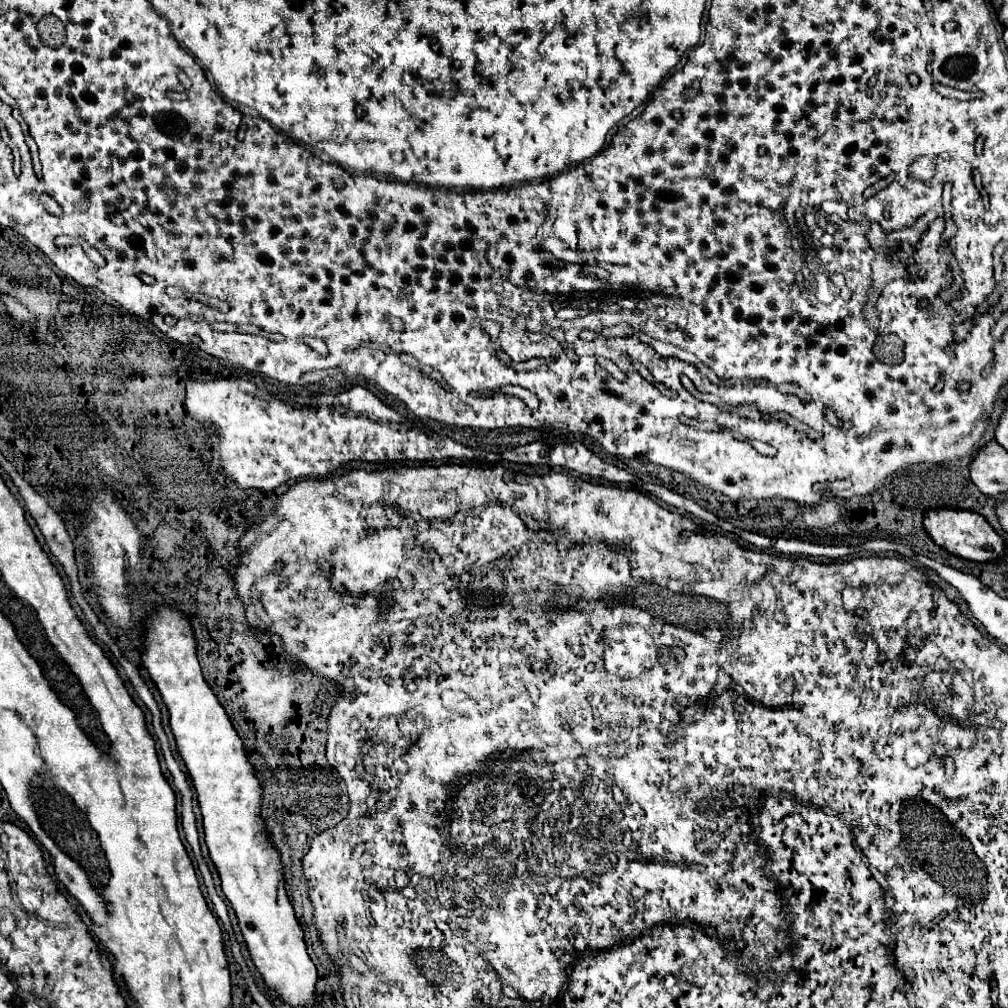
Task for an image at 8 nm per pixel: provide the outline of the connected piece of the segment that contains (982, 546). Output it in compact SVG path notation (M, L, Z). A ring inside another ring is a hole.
M933 508L925 514L923 518L923 528L927 534L933 538L933 542L947 552L961 556L965 560L975 560L975 562L987 562L999 558L999 554L1005 552L1003 538L979 516L977 512L971 510L951 510L951 508Z

